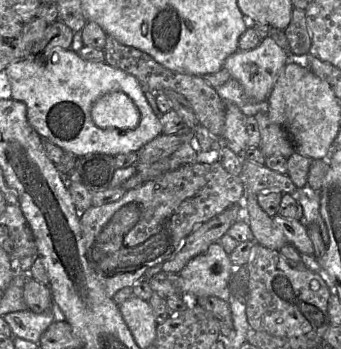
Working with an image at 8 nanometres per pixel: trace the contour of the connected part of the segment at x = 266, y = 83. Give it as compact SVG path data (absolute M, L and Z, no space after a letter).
M267 36L255 49L237 50L231 54L223 68L241 84L251 101L262 102L267 101L281 70L287 63L292 63L291 57L286 55L271 36Z

